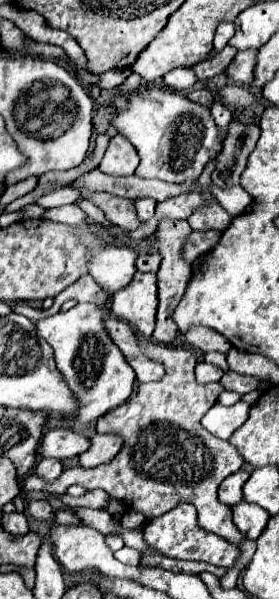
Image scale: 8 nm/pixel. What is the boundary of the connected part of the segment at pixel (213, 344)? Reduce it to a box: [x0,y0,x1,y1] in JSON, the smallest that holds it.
[185,326,231,352]

